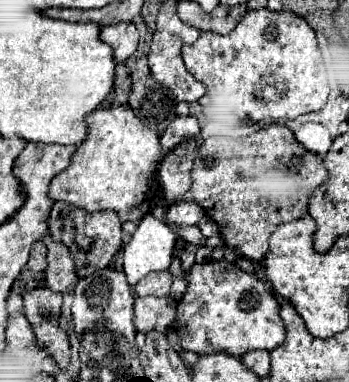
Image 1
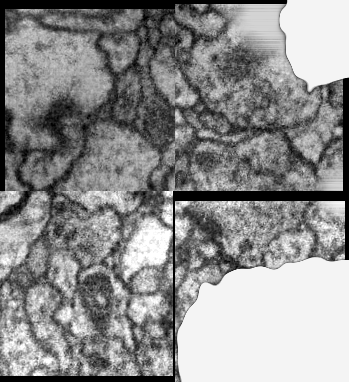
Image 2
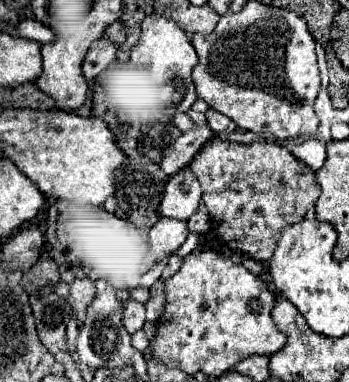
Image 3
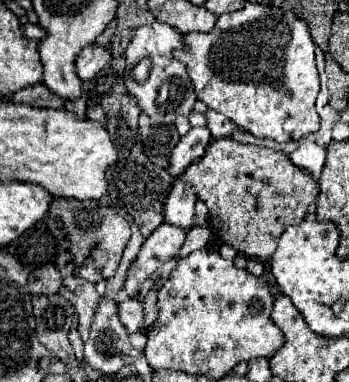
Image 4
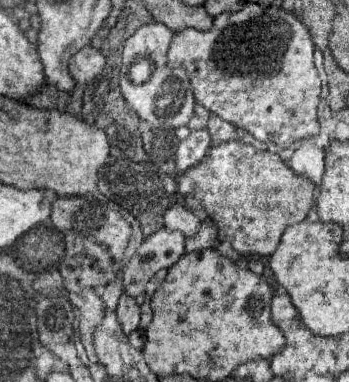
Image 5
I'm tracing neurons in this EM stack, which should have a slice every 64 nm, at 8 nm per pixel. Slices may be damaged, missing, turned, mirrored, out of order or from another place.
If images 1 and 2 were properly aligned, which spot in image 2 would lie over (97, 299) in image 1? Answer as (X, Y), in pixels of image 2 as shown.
(95, 293)

